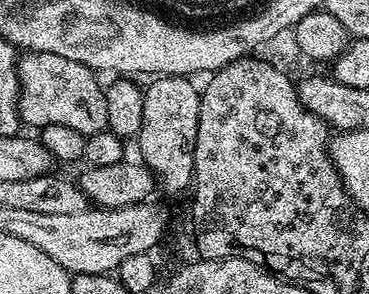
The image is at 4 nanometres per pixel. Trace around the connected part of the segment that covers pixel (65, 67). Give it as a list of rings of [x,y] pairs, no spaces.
[[[26,52],[17,63],[17,110],[22,122],[26,126],[50,125],[59,123],[62,127],[71,127],[79,131],[85,137],[96,133],[106,132],[107,123],[107,99],[105,90],[98,74],[89,69],[83,63],[75,63],[75,59],[63,59],[63,55],[51,55],[50,53]]]

